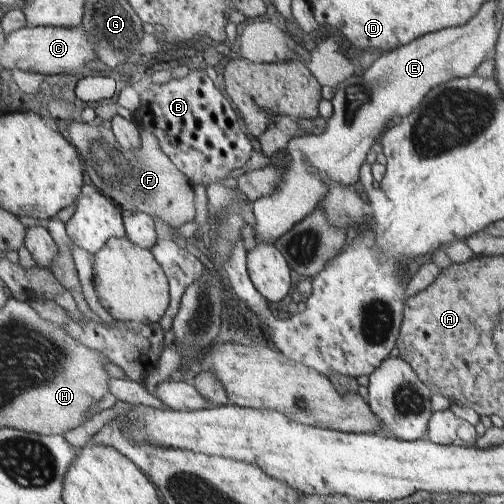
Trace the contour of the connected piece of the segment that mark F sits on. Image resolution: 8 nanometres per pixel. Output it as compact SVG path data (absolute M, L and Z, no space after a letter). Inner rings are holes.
M82 120L73 121L73 124L68 125L67 136L73 146L78 148L85 163L85 171L95 190L100 190L111 200L119 202L124 211L133 210L145 212L150 216L155 215L173 230L192 221L195 212L194 186L187 175L165 154L155 134L137 124L141 132L141 144L131 152L121 146L112 128L79 122Z

